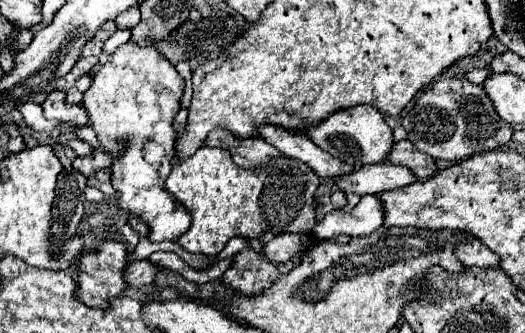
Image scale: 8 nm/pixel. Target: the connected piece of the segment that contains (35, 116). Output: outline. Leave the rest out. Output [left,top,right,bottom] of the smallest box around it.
[16,102,58,130]

